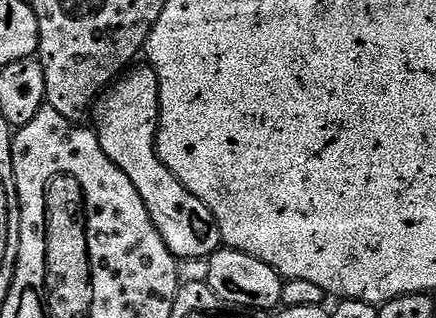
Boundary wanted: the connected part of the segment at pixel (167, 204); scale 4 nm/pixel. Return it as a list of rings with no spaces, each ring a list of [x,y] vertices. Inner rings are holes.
[[[147,62],[126,69],[97,99],[91,126],[100,147],[139,192],[156,230],[179,260],[208,259],[222,247],[222,232],[214,213],[182,184],[158,156],[157,132],[161,115],[158,74]]]

